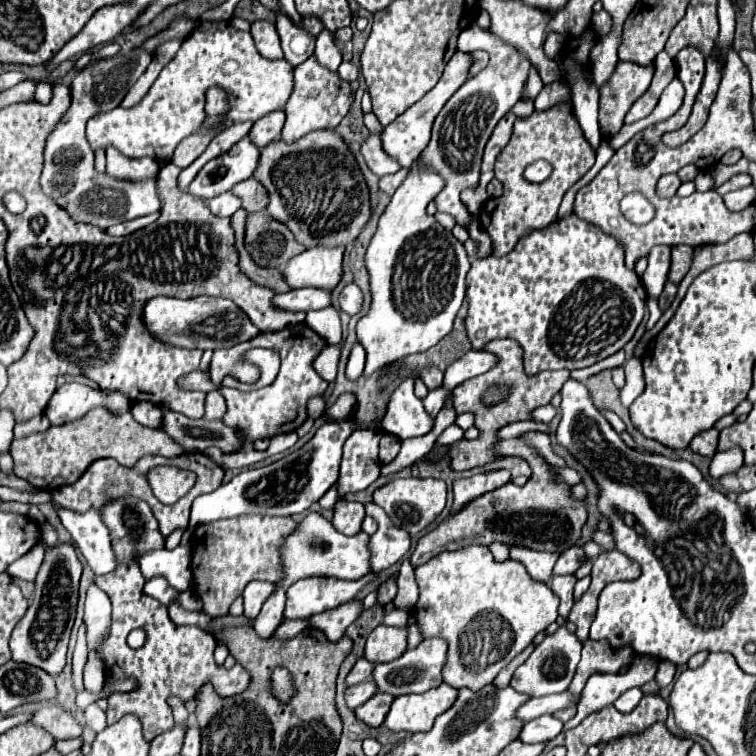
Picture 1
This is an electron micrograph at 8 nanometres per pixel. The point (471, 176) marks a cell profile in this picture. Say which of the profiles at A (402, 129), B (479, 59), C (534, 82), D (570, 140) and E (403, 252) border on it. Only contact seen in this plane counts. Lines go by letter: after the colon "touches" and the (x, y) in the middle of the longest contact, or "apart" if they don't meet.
A: touches (435, 119)
B: touches (487, 63)
C: touches (526, 79)
D: touches (484, 233)
E: touches (436, 173)

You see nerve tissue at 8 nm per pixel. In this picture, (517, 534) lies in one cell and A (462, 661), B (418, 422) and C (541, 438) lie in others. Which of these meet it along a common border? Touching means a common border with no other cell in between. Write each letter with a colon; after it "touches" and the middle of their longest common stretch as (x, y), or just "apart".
A: touches (439, 553)
B: apart
C: touches (524, 442)

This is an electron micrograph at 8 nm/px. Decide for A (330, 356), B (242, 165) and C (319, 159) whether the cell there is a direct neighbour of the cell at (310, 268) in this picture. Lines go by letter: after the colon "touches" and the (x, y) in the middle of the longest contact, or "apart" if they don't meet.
A: apart
B: apart
C: touches (325, 246)

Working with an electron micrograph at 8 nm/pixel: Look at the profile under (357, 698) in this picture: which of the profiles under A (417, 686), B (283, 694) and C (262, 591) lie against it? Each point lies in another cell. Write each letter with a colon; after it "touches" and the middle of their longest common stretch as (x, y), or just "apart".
A: touches (374, 683)
B: apart
C: apart

